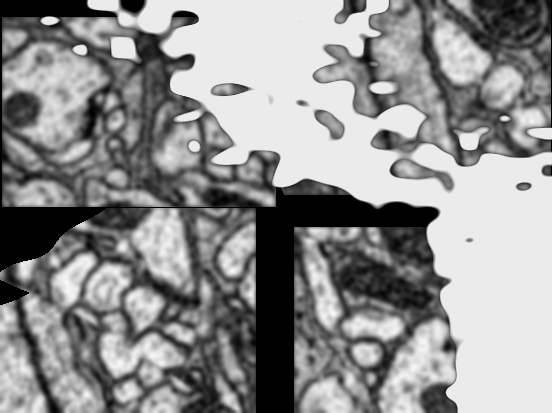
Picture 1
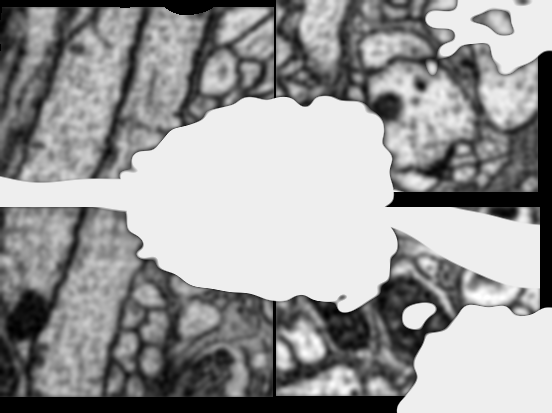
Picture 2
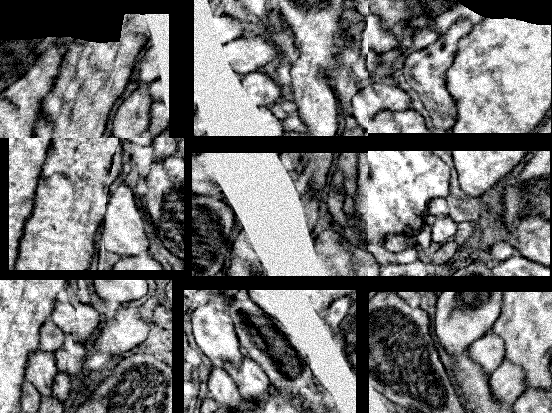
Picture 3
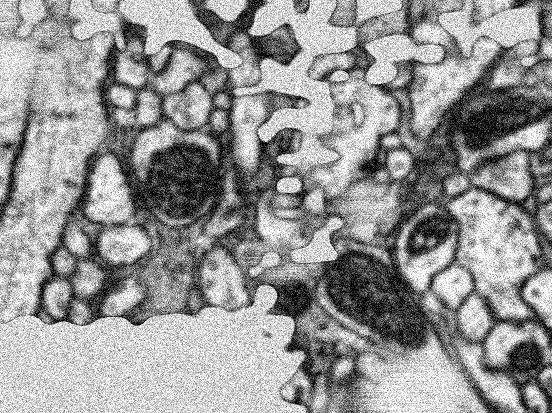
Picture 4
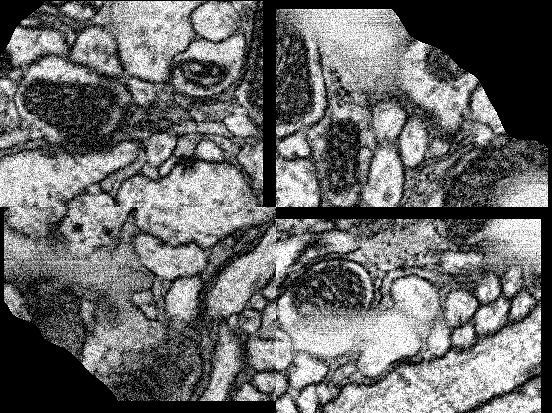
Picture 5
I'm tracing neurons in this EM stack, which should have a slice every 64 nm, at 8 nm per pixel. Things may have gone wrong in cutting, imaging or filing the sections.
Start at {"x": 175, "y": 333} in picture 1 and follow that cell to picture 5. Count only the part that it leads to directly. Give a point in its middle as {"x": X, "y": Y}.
{"x": 272, "y": 289}

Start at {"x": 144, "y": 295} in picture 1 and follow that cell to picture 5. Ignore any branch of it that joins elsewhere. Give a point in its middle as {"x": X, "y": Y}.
{"x": 262, "y": 354}

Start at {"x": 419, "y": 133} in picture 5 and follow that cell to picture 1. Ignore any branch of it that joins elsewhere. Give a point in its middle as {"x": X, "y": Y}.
{"x": 369, "y": 354}

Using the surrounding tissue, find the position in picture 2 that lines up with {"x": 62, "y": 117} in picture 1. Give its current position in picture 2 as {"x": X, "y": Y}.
{"x": 422, "y": 142}

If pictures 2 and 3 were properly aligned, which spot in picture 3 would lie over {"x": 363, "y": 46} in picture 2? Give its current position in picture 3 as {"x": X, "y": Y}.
{"x": 357, "y": 100}

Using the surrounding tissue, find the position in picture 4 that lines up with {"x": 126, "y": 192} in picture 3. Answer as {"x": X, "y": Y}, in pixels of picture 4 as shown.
{"x": 113, "y": 156}

